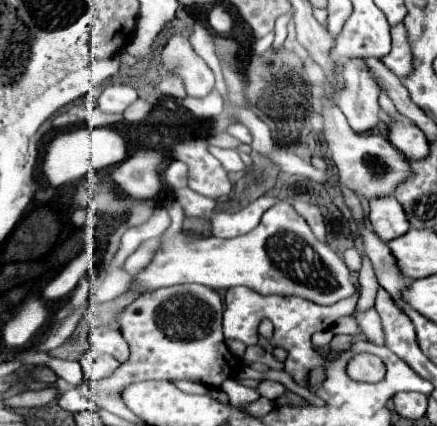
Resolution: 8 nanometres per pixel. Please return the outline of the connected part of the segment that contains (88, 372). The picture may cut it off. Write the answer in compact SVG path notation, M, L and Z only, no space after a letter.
M94 348L88 350L82 356L80 362L82 362L82 370L84 370L84 380L86 382L98 382L102 378L108 378L120 366L120 362L114 356L104 354L104 352L98 352Z

